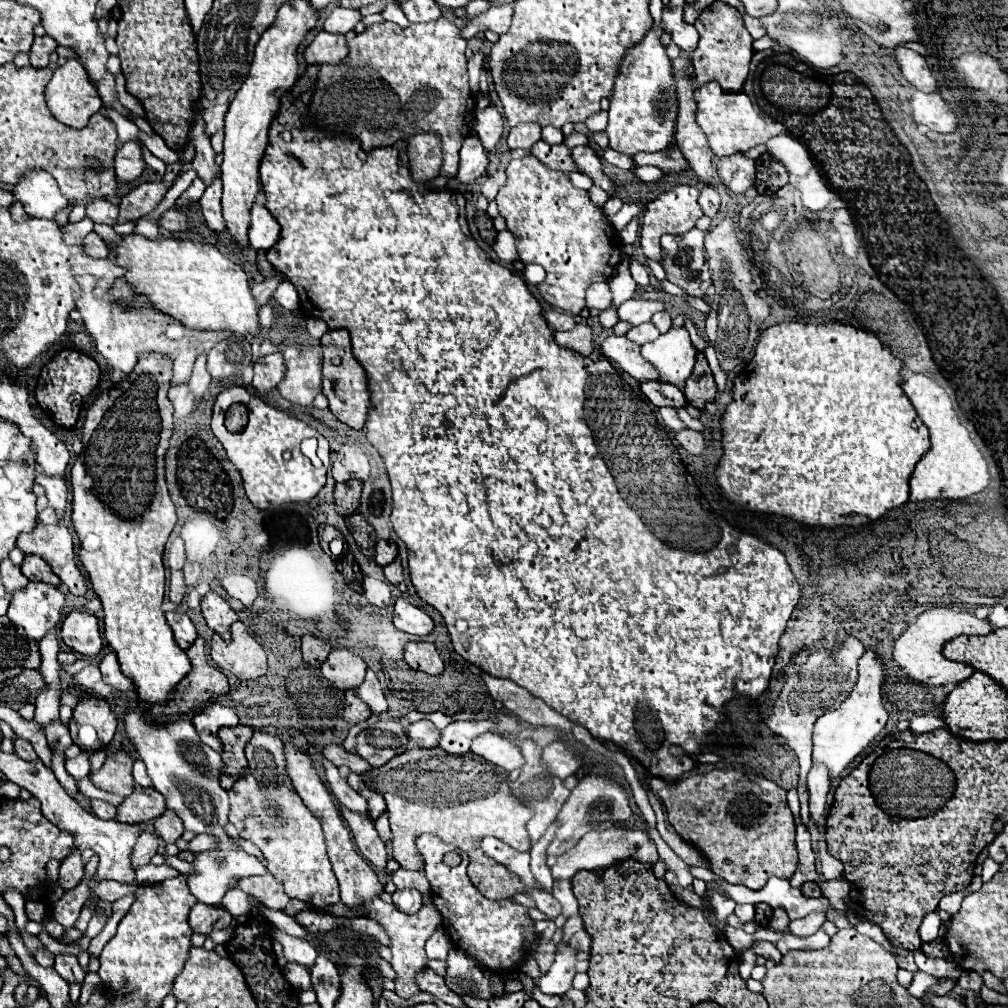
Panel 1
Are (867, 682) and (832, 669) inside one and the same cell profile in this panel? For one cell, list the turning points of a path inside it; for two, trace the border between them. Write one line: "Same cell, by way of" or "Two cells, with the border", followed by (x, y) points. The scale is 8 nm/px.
Two cells, with the border (814, 747), (813, 732), (815, 722), (826, 711), (837, 709), (855, 687), (858, 678), (858, 663), (861, 656), (865, 654), (866, 649)

